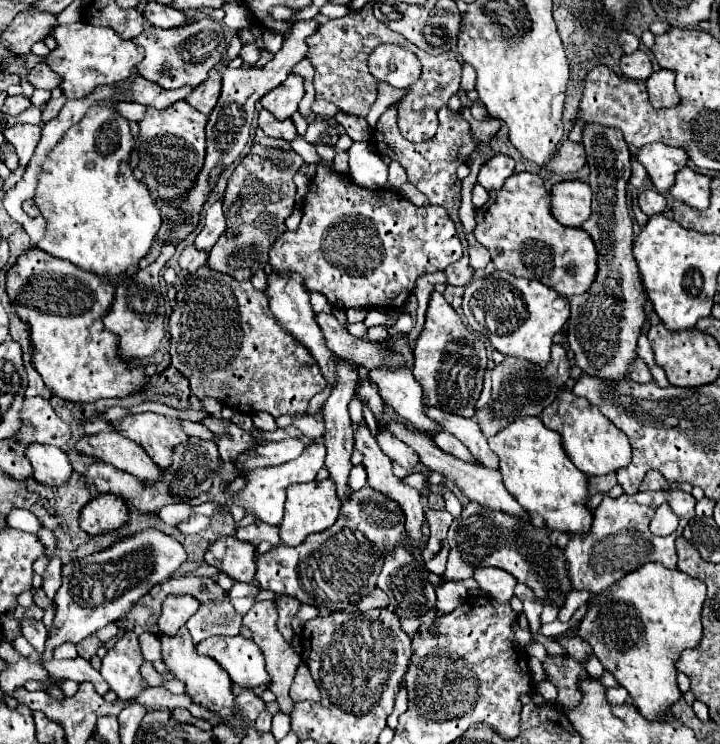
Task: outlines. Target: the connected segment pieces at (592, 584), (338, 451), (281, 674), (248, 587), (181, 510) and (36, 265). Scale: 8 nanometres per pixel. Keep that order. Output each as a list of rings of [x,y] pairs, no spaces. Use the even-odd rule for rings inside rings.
[[[673,488],[669,494],[659,492],[661,502],[669,502],[673,512],[679,516],[679,526],[671,536],[653,536],[649,532],[649,522],[655,516],[655,494],[653,492],[637,492],[637,494],[621,494],[619,498],[605,496],[603,502],[593,512],[593,528],[585,538],[573,536],[565,548],[565,558],[569,564],[571,590],[589,590],[591,594],[599,594],[609,588],[629,572],[637,570],[645,562],[663,562],[667,568],[677,566],[677,550],[675,540],[681,536],[687,522],[695,516],[697,500]]]
[[[341,360],[337,366],[337,376],[339,376],[339,384],[333,386],[331,398],[325,402],[323,406],[323,416],[325,416],[325,434],[323,434],[323,444],[327,448],[327,458],[325,458],[325,466],[329,470],[329,476],[335,480],[337,484],[337,498],[341,504],[349,502],[351,492],[349,492],[349,472],[351,472],[351,452],[353,452],[353,428],[351,428],[351,420],[349,420],[349,412],[347,412],[347,404],[351,402],[355,388],[357,388],[357,366],[353,362]]]
[[[255,600],[251,610],[243,616],[243,626],[251,628],[253,642],[263,650],[263,656],[265,656],[265,662],[267,662],[267,672],[269,672],[269,676],[273,680],[269,690],[277,696],[281,712],[289,714],[293,710],[293,700],[289,698],[289,686],[291,686],[291,682],[295,678],[297,666],[301,664],[301,656],[291,648],[291,644],[285,642],[285,638],[277,630],[277,606],[273,606],[273,600],[263,600],[263,602]]]
[[[237,582],[237,584],[229,590],[229,596],[231,596],[231,598],[235,598],[235,596],[251,596],[251,598],[257,598],[259,592],[261,592],[261,588],[255,586],[255,582],[249,582],[249,584]]]
[[[175,504],[175,506],[165,506],[163,512],[159,512],[159,518],[165,522],[165,524],[171,524],[171,526],[177,526],[181,522],[185,522],[189,516],[193,516],[193,506],[191,504]]]
[[[29,248],[7,270],[7,294],[15,314],[29,326],[33,342],[33,368],[41,374],[45,386],[63,400],[69,402],[95,402],[101,398],[123,398],[143,388],[143,384],[155,374],[157,366],[131,368],[117,358],[117,336],[103,326],[103,316],[113,302],[117,278],[101,278],[87,274],[67,260],[59,260],[43,250]]]

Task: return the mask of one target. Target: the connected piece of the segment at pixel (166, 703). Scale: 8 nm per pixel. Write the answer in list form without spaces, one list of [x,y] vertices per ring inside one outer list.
[[[147,688],[145,692],[141,692],[137,702],[145,704],[147,708],[165,708],[165,710],[173,710],[177,706],[189,708],[193,704],[193,700],[187,694],[177,696],[177,694],[171,694],[167,688]]]

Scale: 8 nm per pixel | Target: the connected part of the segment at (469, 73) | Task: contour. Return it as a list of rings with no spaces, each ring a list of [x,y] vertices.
[[[463,63],[462,67],[462,79],[460,88],[468,92],[475,89],[477,76],[471,65]]]

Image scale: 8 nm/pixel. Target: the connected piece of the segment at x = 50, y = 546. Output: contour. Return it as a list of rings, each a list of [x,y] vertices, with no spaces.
[[[42,528],[41,530],[39,530],[36,533],[36,536],[45,545],[46,555],[48,557],[51,557],[53,555],[54,550],[56,549],[56,545],[57,545],[57,539],[55,537],[55,534],[46,528]]]

